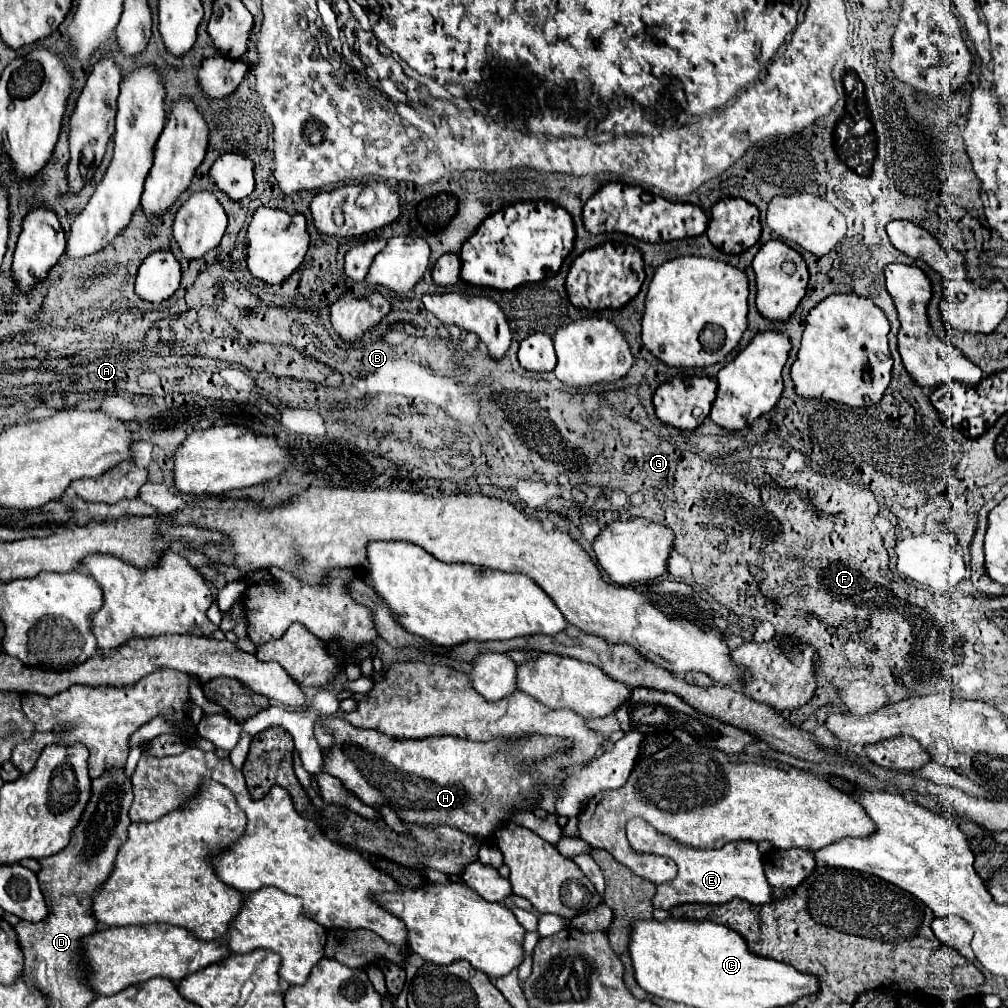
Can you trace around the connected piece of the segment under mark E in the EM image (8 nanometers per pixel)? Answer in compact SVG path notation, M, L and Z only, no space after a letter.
M642 818L630 820L630 824L626 826L626 834L628 834L630 844L638 852L654 852L660 856L668 856L678 866L678 874L674 880L668 880L656 886L656 894L652 896L652 908L670 910L672 906L678 906L684 902L726 904L732 898L742 898L750 904L772 902L772 886L766 880L762 854L756 842L730 842L722 848L700 850L692 846L682 846L680 842L668 838L666 834L658 834Z

